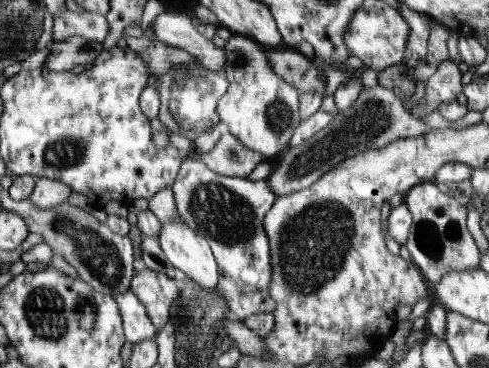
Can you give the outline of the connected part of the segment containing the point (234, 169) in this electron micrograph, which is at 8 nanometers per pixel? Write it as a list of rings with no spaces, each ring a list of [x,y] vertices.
[[[229,132],[221,136],[210,152],[200,153],[192,146],[187,158],[200,161],[208,170],[215,171],[216,174],[236,178],[249,177],[251,172],[266,160],[263,155],[245,147]]]

